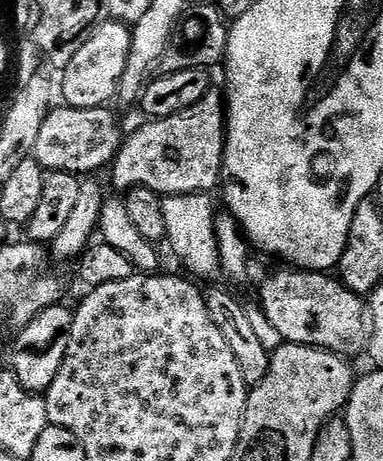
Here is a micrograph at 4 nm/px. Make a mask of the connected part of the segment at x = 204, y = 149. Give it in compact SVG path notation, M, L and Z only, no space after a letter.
M212 88L208 94L202 96L194 105L178 111L168 118L157 118L145 121L146 124L137 134L123 139L119 152L111 163L112 180L110 182L120 189L120 192L135 190L138 186L145 186L161 196L173 194L203 194L212 192L222 182L222 159L224 156L224 136L226 133L226 98Z

